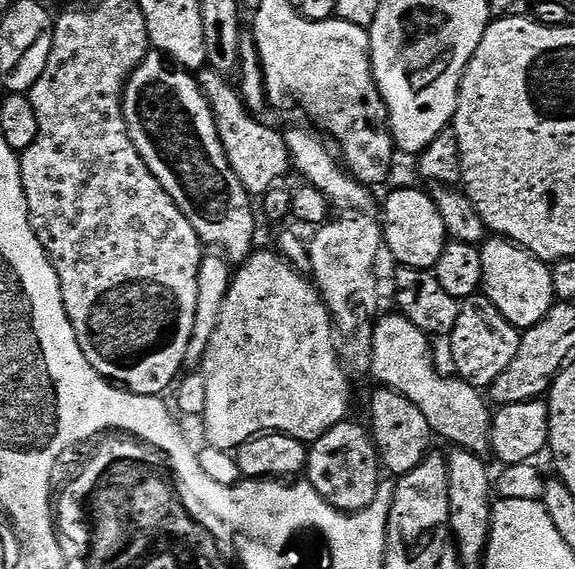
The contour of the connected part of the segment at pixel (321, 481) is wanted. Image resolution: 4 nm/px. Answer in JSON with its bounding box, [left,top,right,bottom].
[303,420,381,512]

